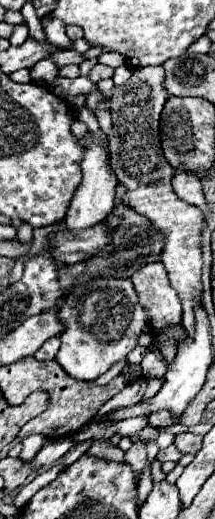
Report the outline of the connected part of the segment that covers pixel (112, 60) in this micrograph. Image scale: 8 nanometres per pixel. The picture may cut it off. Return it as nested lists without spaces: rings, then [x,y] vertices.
[[[106,52],[106,54],[98,56],[98,62],[108,64],[108,66],[112,66],[112,68],[118,68],[118,66],[124,64],[124,56],[122,56],[122,54],[116,54],[116,52]]]

